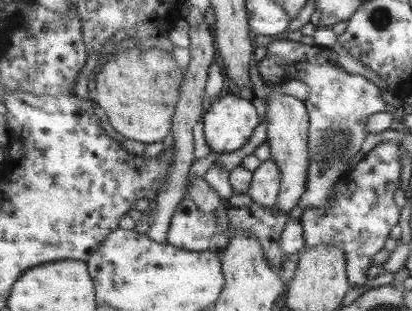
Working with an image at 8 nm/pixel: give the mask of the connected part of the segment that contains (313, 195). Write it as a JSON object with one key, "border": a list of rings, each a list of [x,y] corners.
{"border":[[[278,40],[270,43],[267,56],[280,56],[288,62],[290,78],[308,84],[311,88],[305,104],[311,116],[309,127],[310,168],[308,168],[308,186],[300,198],[298,206],[306,210],[312,207],[326,207],[328,197],[334,190],[334,185],[340,184],[352,168],[348,160],[352,160],[364,146],[368,136],[368,119],[379,112],[394,111],[382,98],[380,88],[360,74],[346,71],[338,63],[338,56],[333,48],[308,46],[290,40]]]}

